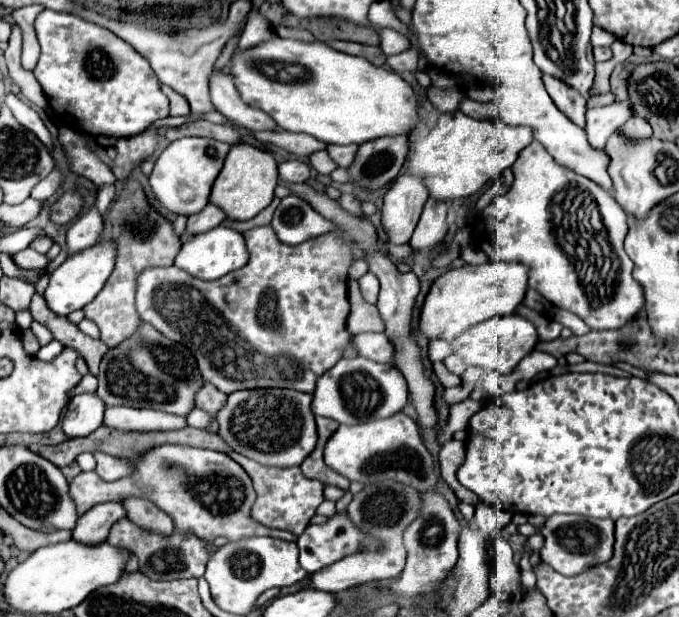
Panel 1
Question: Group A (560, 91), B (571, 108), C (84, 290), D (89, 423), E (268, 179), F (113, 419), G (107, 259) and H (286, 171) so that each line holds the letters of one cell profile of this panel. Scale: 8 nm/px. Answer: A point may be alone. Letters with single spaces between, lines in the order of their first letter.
A B
C G
D
E
F
H

